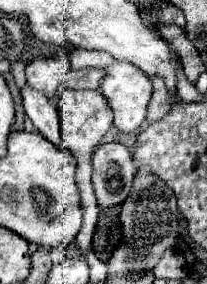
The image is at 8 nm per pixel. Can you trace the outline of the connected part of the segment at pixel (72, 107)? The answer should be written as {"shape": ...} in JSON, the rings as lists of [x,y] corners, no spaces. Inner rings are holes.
{"shape":[[[62,90],[57,109],[60,112],[60,124],[62,124],[64,142],[66,142],[68,150],[74,154],[74,158],[78,160],[76,184],[78,184],[78,190],[80,190],[80,202],[82,202],[84,220],[82,220],[82,228],[80,228],[80,232],[76,236],[76,244],[78,244],[78,248],[82,252],[88,252],[90,244],[92,244],[94,226],[96,226],[96,220],[98,220],[98,204],[96,204],[96,196],[94,196],[94,190],[92,190],[92,182],[90,182],[92,152],[100,144],[106,130],[112,126],[112,110],[110,110],[108,100],[104,98],[104,94],[100,90]]]}

